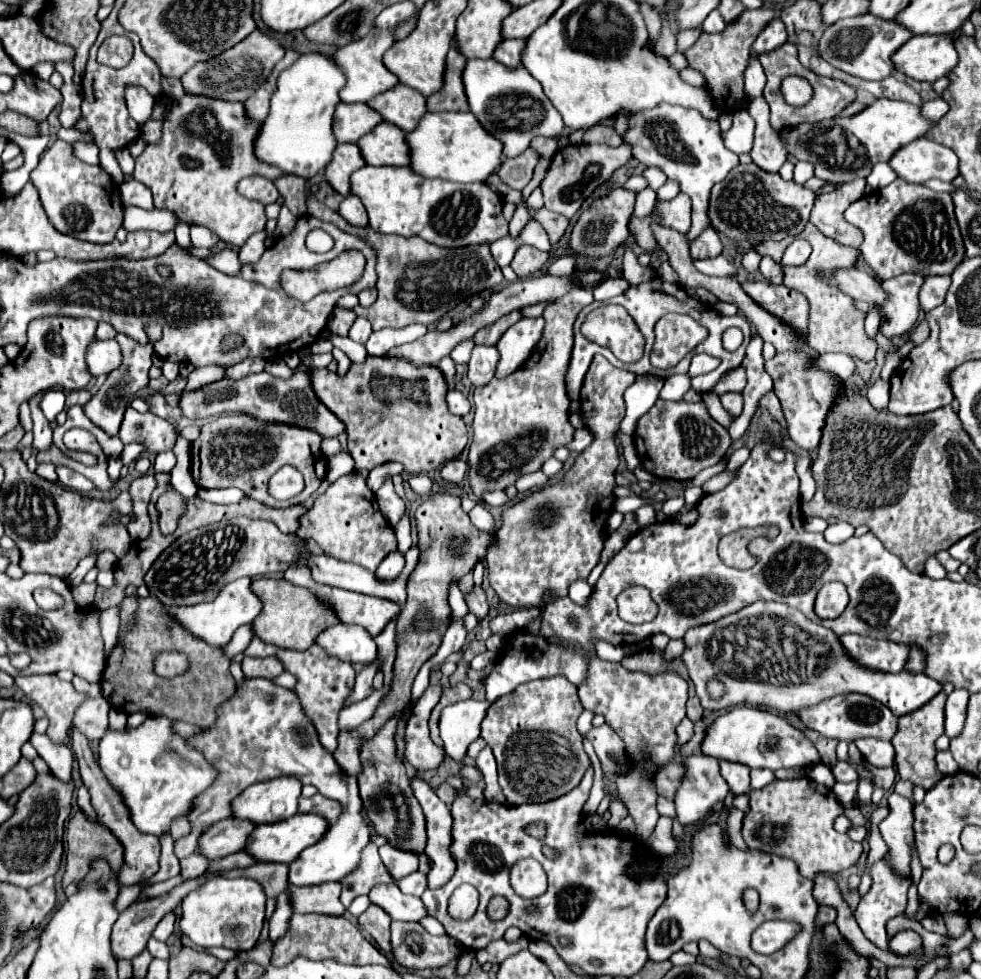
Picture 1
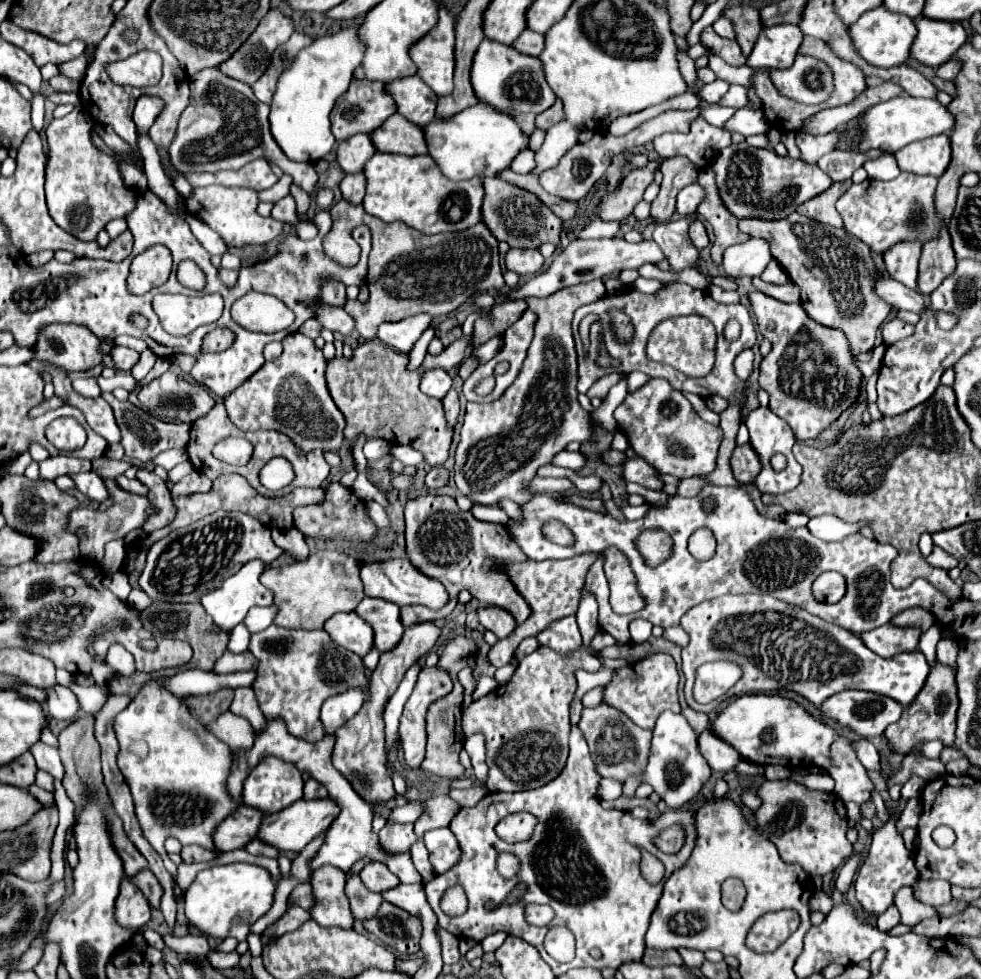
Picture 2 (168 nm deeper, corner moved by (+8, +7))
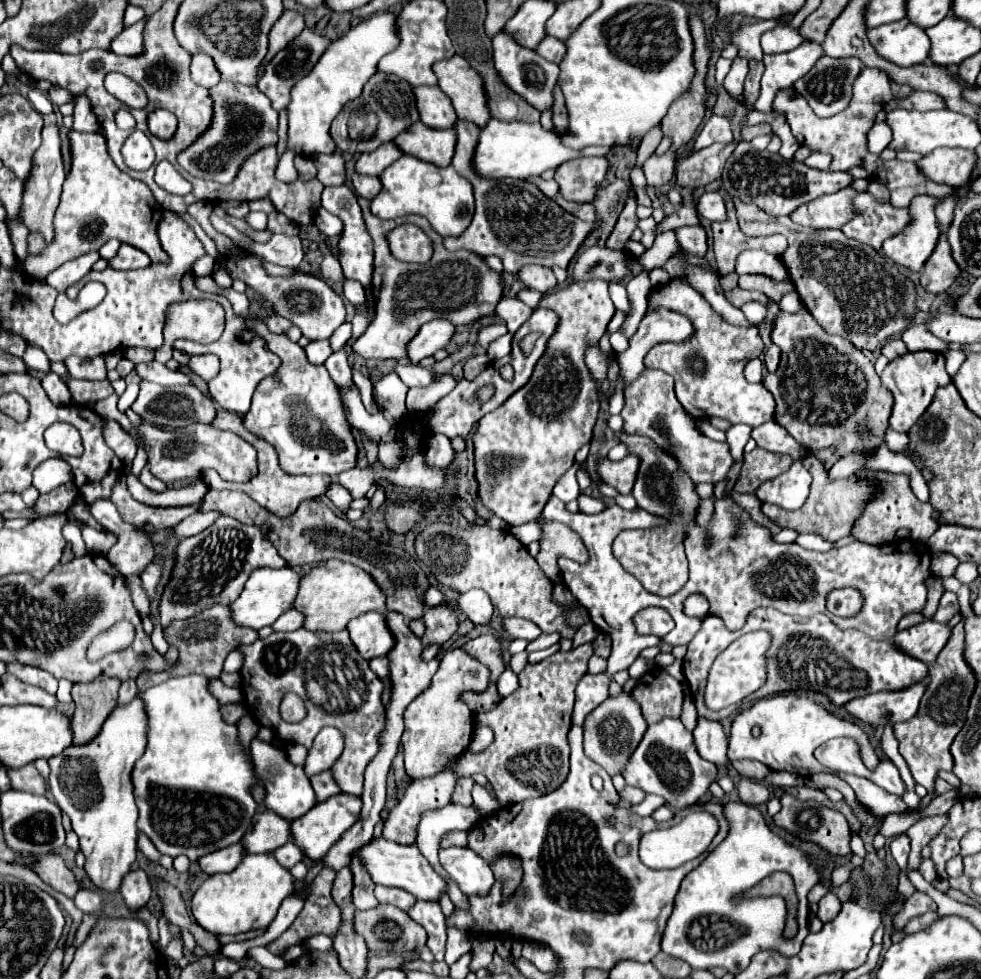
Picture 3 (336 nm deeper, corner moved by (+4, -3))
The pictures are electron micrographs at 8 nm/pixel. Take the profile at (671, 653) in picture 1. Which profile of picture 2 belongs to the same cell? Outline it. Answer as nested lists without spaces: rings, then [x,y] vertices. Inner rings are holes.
[[[674,626],[674,628],[664,630],[664,638],[670,640],[670,642],[676,642],[676,644],[682,646],[682,648],[688,644],[688,634],[686,634],[680,626]]]

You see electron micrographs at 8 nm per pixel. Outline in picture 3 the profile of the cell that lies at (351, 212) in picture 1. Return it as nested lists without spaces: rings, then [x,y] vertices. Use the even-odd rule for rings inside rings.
[[[354,174],[352,184],[354,184],[354,192],[360,198],[366,198],[366,200],[372,200],[380,192],[380,180],[378,178],[372,178],[372,176]]]

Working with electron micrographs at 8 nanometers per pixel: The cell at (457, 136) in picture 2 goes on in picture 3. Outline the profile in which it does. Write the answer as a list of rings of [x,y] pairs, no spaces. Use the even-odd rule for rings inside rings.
[[[490,118],[484,128],[480,128],[478,144],[474,148],[472,168],[480,178],[486,180],[504,180],[504,178],[520,178],[526,180],[530,176],[540,176],[548,168],[558,168],[562,162],[574,160],[578,156],[606,156],[606,146],[588,146],[582,152],[566,148],[558,134],[552,130],[544,130],[540,124],[528,122],[502,122]]]

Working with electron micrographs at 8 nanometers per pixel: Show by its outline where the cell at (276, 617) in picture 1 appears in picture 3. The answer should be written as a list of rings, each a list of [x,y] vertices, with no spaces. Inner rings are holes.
[[[330,560],[330,568],[320,564],[300,578],[294,608],[304,614],[304,630],[338,632],[344,630],[346,624],[360,614],[366,614],[370,610],[380,614],[386,612],[386,598],[368,572],[342,560]]]

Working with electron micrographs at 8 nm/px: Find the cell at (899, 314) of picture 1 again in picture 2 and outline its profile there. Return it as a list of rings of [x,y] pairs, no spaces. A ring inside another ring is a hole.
[[[902,240],[900,244],[894,244],[884,252],[884,262],[890,272],[890,276],[908,288],[916,288],[916,276],[918,276],[918,258],[920,258],[922,244],[910,244],[910,240]]]

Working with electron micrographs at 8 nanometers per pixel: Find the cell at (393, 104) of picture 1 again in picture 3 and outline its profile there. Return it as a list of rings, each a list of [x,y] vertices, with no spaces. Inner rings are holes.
[[[418,86],[414,88],[414,96],[416,96],[420,122],[442,122],[442,124],[424,124],[424,126],[432,126],[436,130],[452,128],[452,122],[456,122],[456,112],[452,110],[450,100],[438,86]]]

